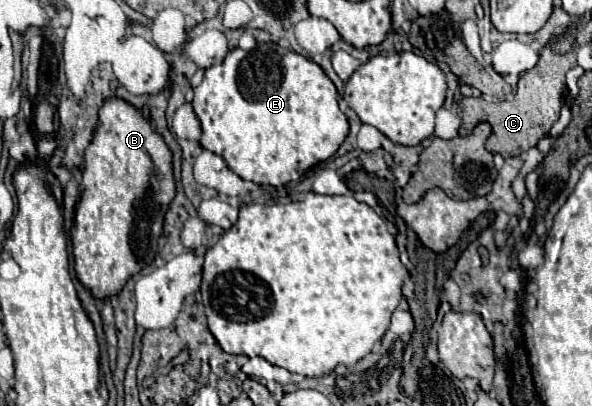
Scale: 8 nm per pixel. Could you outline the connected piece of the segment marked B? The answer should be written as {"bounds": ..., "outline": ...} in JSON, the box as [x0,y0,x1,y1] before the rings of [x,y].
{"bounds":[71,99,175,301],"outline":[[[105,99],[99,109],[99,125],[85,149],[79,191],[81,199],[71,231],[75,273],[101,301],[117,295],[133,273],[153,261],[165,213],[175,197],[169,147],[153,129],[151,119],[125,99]]]}

